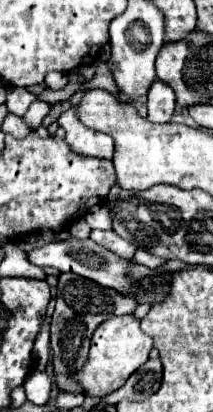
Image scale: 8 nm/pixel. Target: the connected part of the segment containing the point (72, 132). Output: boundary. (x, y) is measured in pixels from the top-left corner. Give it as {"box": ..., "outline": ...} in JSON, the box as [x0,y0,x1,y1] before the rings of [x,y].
{"box":[59,106,113,158],"outline":[[[71,106],[59,116],[59,126],[65,128],[65,142],[77,154],[95,156],[95,158],[113,158],[113,138],[103,132],[87,128],[77,114],[77,106]]]}

